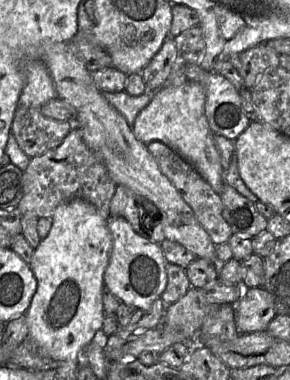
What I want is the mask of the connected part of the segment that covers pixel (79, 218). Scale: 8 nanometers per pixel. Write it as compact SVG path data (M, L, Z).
M79 198L57 206L51 220L50 231L34 249L29 264L37 282L35 293L25 313L29 338L51 359L78 363L80 352L102 327L103 276L112 249L112 235L108 229L108 218L104 218L92 204Z

